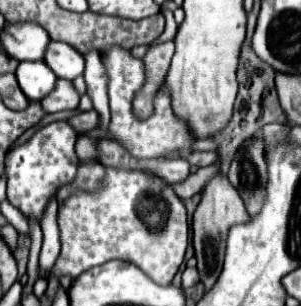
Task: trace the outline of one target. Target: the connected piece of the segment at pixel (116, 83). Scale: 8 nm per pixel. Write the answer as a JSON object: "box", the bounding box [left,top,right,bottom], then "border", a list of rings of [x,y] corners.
{"box":[101,46,217,166],"border":[[[107,46],[101,52],[101,60],[107,72],[107,86],[109,86],[109,106],[111,106],[111,122],[109,122],[109,132],[113,136],[113,140],[117,140],[133,158],[143,160],[143,158],[165,158],[173,152],[181,154],[183,160],[187,160],[189,164],[197,164],[197,166],[209,166],[217,160],[215,152],[195,152],[193,150],[193,134],[189,132],[189,126],[185,124],[185,120],[181,120],[171,106],[171,96],[169,96],[169,88],[167,82],[161,82],[159,90],[155,92],[153,98],[153,114],[149,118],[139,118],[133,112],[133,98],[135,94],[145,86],[147,82],[147,70],[145,70],[145,62],[143,58],[135,58],[131,54],[131,50],[123,48],[123,46]]]}

